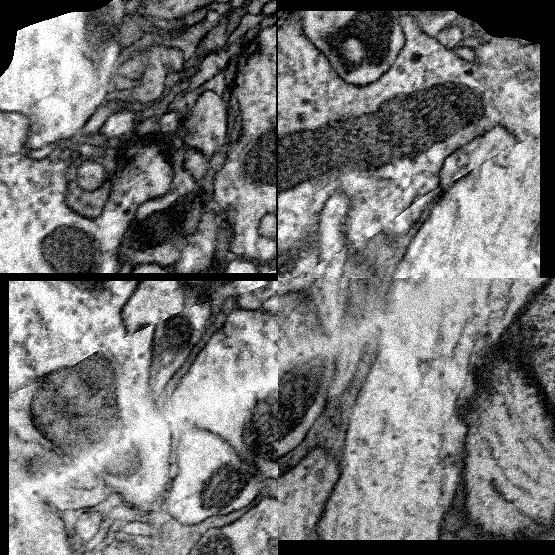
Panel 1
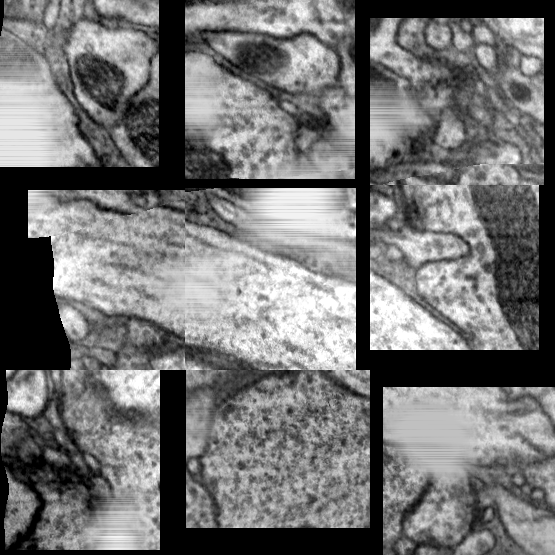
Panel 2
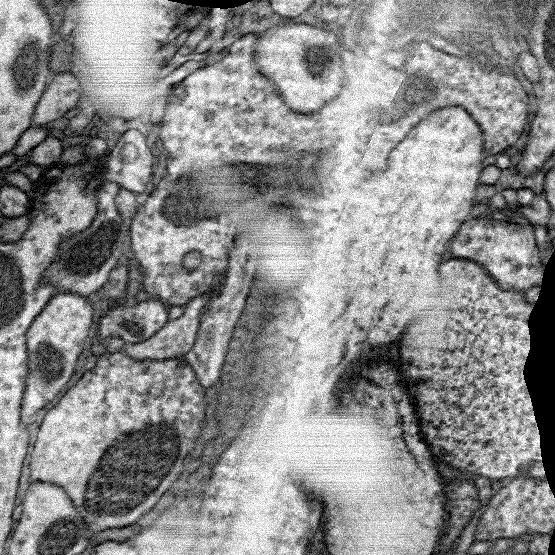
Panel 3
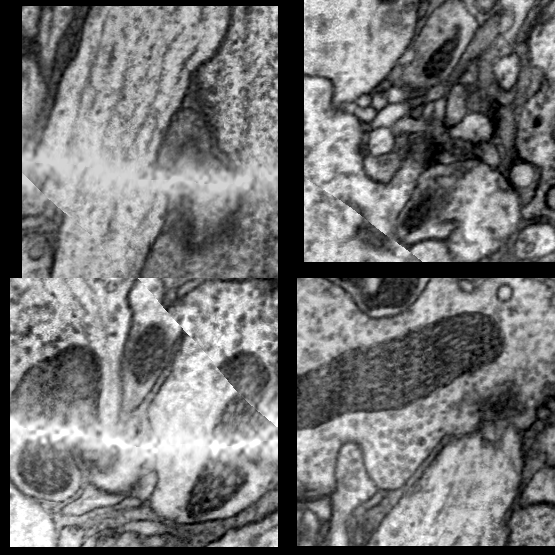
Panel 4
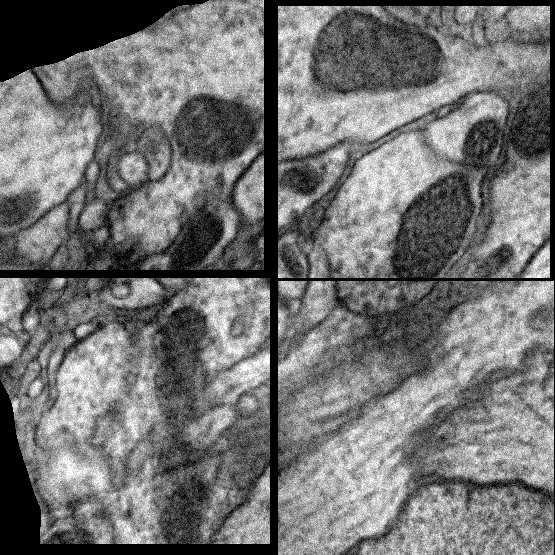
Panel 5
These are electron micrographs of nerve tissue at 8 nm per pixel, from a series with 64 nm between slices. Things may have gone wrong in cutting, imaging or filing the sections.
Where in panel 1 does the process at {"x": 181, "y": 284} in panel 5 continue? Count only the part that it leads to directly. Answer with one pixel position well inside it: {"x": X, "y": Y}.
{"x": 198, "y": 163}

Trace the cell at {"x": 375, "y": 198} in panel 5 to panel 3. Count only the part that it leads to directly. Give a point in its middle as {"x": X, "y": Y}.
{"x": 116, "y": 442}

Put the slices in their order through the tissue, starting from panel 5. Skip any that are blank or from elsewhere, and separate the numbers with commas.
5, 3, 1, 2, 4

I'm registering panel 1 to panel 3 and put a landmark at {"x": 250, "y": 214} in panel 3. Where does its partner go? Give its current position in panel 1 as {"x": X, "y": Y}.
{"x": 315, "y": 186}

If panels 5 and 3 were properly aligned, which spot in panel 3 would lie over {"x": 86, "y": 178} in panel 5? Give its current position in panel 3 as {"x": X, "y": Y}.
{"x": 11, "y": 153}

